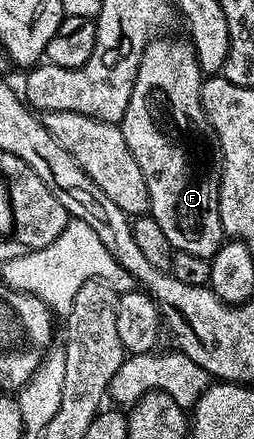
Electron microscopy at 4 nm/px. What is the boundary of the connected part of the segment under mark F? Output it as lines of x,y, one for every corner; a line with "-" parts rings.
155,37
147,43
144,49
144,57
140,57
140,69
136,73
136,81
132,85
132,97
128,101
128,109
124,113
121,121
121,129
124,140
128,143
128,149
136,162
140,165
140,170
144,173
144,179
148,185
148,197
150,198
149,214
153,215
156,225
160,225
160,229
164,229
164,237
168,237
168,241
174,246
175,251
183,251
184,253
196,253
196,257
204,257
211,260
218,248
224,242
222,234
222,226
220,225
220,213
218,212
218,173
220,170
220,156
218,153
218,141
214,137
214,130
208,121
208,117
204,113
204,105
202,104
202,81
203,74
198,68
198,59
194,55
193,46
185,38
182,39
161,39

